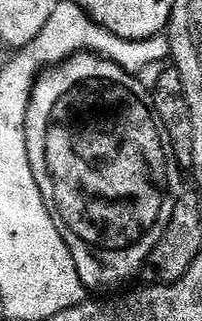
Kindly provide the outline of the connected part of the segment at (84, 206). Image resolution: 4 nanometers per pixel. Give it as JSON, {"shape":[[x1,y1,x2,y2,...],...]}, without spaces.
{"shape":[[83,52,49,67,34,84,34,92,30,96,28,112,26,113,26,147,28,148,28,160,32,168,32,176,36,180,36,188,40,188,40,196,68,248,72,252,72,260,76,264,76,272,80,272,80,280,86,286,87,291,114,290,117,286,125,284,129,278,138,278,146,261,150,259,150,253,156,248,156,244,164,236,168,224,172,220,172,208,175,195,170,194,170,170,168,161,168,146,164,141,162,127,158,124,158,118,152,109,152,94,142,83,141,77,127,74,122,67,117,66,110,59,89,52]]}

